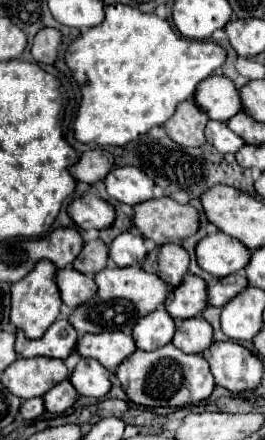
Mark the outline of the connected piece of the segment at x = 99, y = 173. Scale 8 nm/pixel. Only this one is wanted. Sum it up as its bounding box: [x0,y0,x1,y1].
[69,148,113,184]

